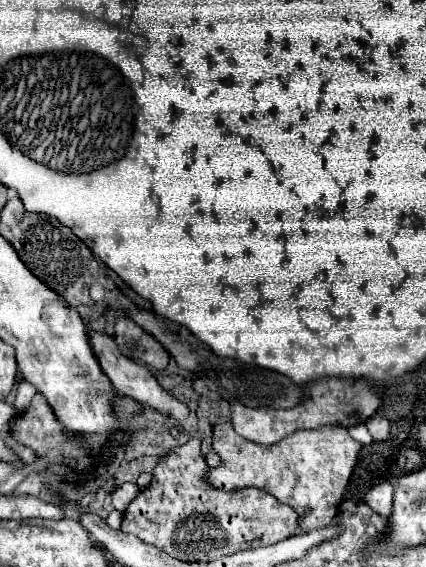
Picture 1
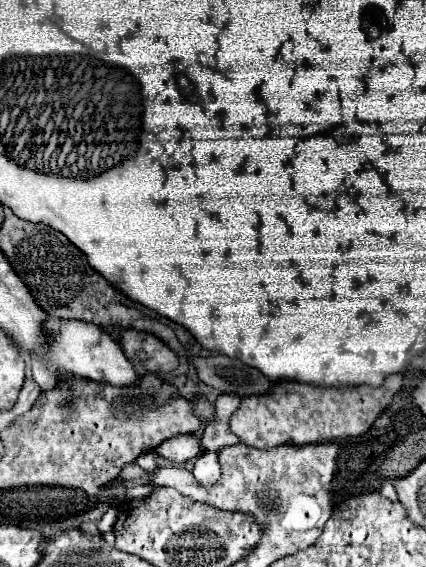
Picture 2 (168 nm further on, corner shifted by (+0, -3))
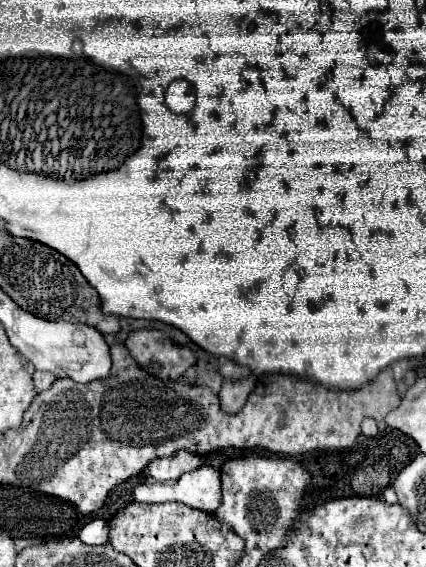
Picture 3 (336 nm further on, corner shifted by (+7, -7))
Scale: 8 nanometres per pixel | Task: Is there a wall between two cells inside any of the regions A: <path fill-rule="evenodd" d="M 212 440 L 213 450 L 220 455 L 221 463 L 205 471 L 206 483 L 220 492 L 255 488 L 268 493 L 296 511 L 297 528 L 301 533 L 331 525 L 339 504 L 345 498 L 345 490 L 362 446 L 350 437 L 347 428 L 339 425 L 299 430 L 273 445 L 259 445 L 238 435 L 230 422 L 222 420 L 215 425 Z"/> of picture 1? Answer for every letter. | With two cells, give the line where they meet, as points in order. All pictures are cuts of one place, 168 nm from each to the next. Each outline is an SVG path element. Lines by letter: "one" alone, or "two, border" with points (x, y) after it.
A: one

